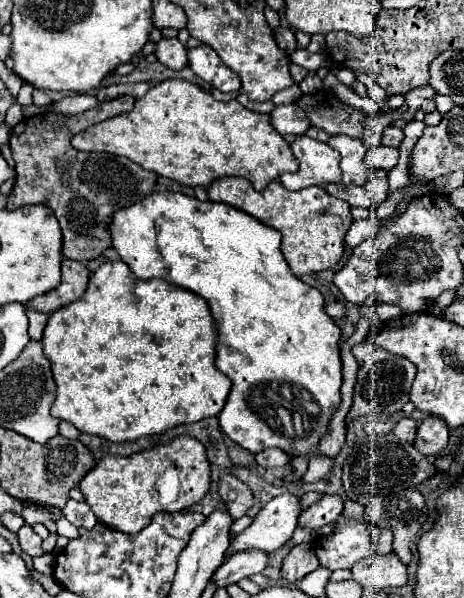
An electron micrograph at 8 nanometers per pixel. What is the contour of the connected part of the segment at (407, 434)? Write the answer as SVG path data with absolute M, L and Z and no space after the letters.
M406 416L406 418L402 418L402 420L398 420L398 422L396 422L396 426L394 426L394 434L396 434L400 440L414 442L414 436L416 436L416 426L418 426L418 422L416 422L414 418Z

